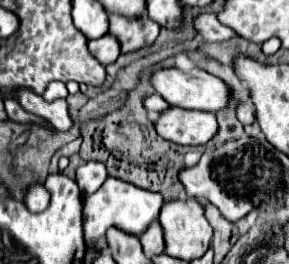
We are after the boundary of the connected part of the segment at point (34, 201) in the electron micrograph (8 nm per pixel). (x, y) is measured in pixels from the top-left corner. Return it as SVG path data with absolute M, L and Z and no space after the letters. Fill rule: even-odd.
M30 185L28 189L26 189L26 193L24 193L24 203L26 203L26 207L32 211L32 213L40 213L40 211L44 211L46 207L48 207L48 203L50 203L50 195L48 195L48 191L46 191L46 187L44 185Z

